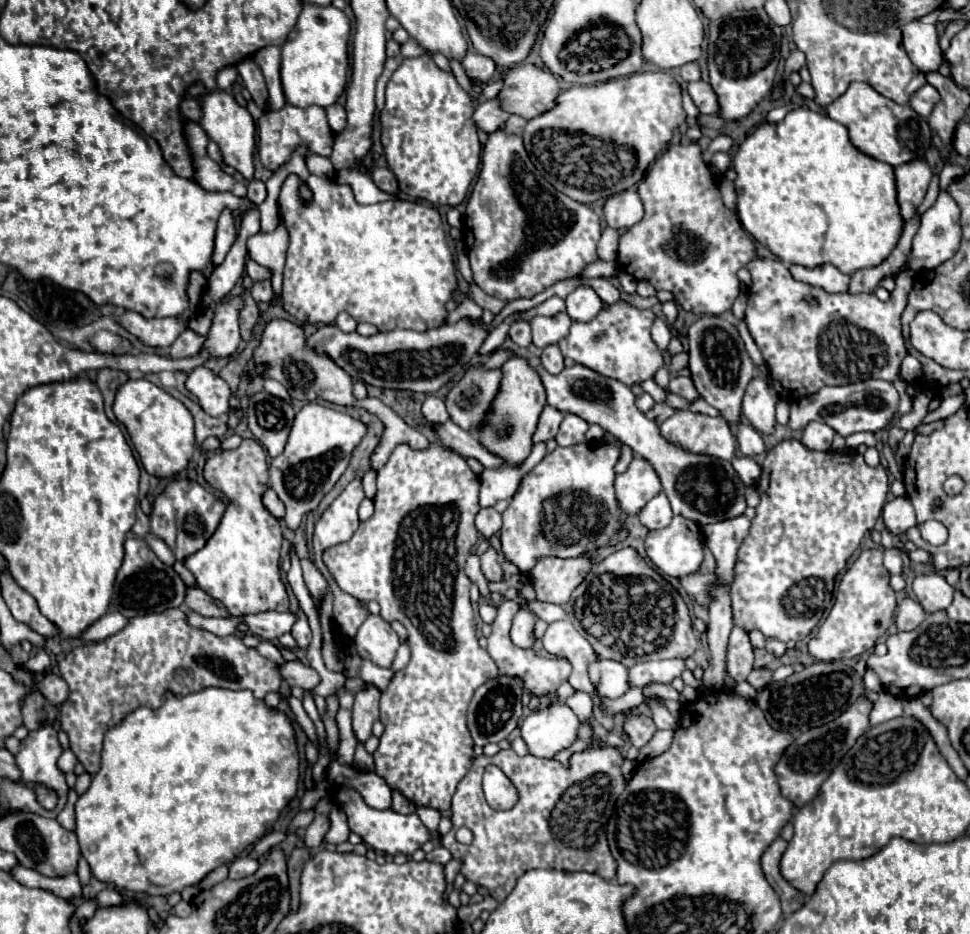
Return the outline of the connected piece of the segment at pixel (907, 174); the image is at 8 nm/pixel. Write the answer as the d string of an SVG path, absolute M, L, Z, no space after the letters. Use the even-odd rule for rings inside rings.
M910 160L910 164L900 164L896 168L896 186L898 186L898 204L904 220L916 214L916 208L922 204L928 184L932 178L932 170L928 162Z

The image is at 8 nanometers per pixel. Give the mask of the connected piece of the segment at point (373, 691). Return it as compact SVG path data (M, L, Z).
M368 686L366 690L360 690L356 696L354 708L352 708L352 730L358 742L366 742L372 736L372 724L378 718L378 700L380 690L376 686Z

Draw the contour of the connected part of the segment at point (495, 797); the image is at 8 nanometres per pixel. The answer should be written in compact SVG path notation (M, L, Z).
M489 766L483 775L482 788L490 808L510 810L518 802L518 792L497 766Z

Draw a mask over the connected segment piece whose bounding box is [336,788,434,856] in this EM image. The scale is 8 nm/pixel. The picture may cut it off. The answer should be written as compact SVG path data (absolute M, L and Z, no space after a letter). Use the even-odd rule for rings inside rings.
M338 788L338 806L346 812L348 816L348 824L350 824L350 830L356 832L366 844L370 844L376 852L384 852L384 854L390 854L390 856L396 856L396 854L414 854L418 848L422 848L424 842L428 840L434 840L430 836L430 830L422 824L422 820L416 816L416 814L398 814L394 810L374 810L370 808L362 796L356 792L356 790L348 790L348 788Z

